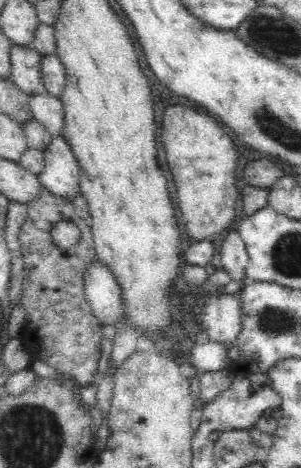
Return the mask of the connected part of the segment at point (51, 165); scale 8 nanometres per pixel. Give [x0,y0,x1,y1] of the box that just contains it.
[37,135,81,200]

